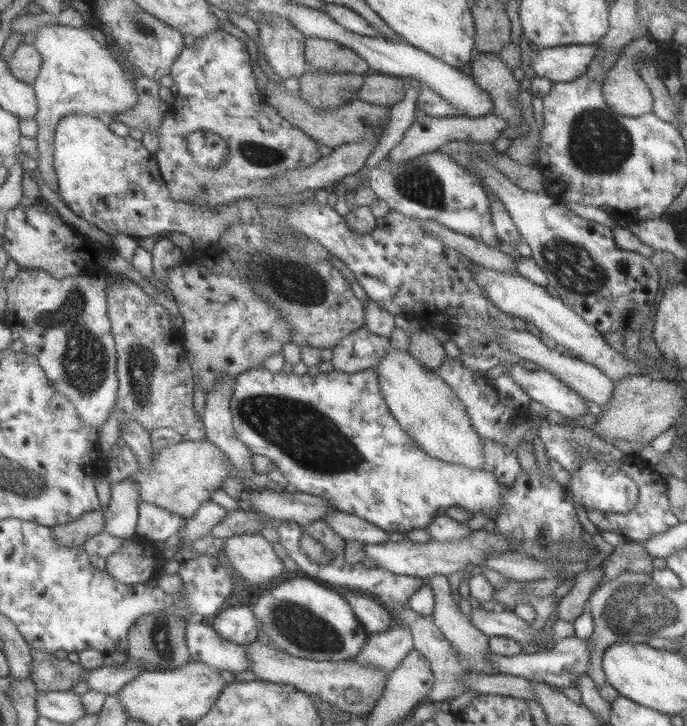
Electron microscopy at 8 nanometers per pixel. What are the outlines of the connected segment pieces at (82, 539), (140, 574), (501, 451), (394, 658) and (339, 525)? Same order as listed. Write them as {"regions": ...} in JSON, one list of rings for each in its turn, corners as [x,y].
{"regions":[[[[102,509],[89,512],[69,523],[54,526],[53,534],[61,546],[73,548],[84,545],[87,540],[91,540],[93,536],[103,532],[105,525],[107,525],[107,518]]],[[[136,534],[108,556],[106,570],[119,582],[145,583],[158,575],[165,559],[155,547],[154,541]]],[[[483,439],[483,458],[483,470],[491,472],[502,486],[515,482],[523,467],[511,449],[487,439]]],[[[394,624],[386,631],[369,634],[366,646],[359,651],[355,660],[361,666],[371,666],[390,673],[402,663],[411,648],[414,645],[409,628]]],[[[335,511],[327,517],[323,517],[323,520],[347,541],[357,540],[361,543],[375,544],[389,540],[387,531],[377,528],[374,524],[357,517],[353,513]]]]}

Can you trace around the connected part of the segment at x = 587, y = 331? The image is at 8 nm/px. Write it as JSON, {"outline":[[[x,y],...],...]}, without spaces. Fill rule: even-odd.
{"outline":[[[472,264],[475,285],[483,292],[483,295],[501,312],[507,312],[515,318],[531,323],[539,329],[540,333],[553,338],[558,349],[569,350],[575,354],[576,359],[591,364],[592,367],[601,370],[603,374],[611,378],[613,382],[621,377],[629,376],[626,368],[626,359],[611,348],[603,335],[587,324],[578,314],[575,314],[557,297],[549,296],[543,286],[532,284],[521,275],[502,274]]]}

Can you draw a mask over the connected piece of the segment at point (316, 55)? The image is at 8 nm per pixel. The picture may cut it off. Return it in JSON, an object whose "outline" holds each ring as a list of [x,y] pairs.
{"outline":[[[306,37],[308,72],[363,74],[369,65],[355,51],[337,41]]]}

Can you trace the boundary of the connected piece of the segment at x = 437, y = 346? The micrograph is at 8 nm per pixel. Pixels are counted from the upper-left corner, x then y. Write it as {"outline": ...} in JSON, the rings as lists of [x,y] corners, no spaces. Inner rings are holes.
{"outline":[[[422,330],[411,333],[408,340],[409,345],[407,345],[406,352],[423,367],[431,371],[437,371],[446,358],[443,344],[437,341],[433,335]]]}

